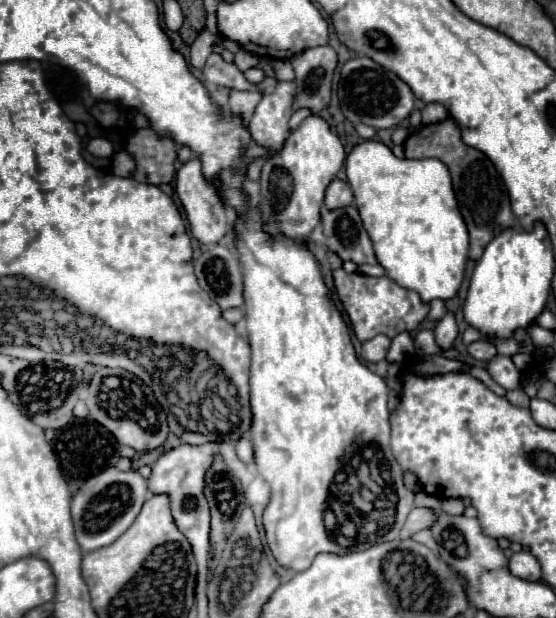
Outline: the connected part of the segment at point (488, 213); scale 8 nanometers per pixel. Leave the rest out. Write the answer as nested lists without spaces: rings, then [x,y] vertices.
[[[446,118],[442,122],[428,124],[428,126],[414,130],[404,142],[404,156],[406,158],[438,158],[450,170],[458,206],[468,226],[468,232],[470,232],[470,254],[468,256],[472,260],[480,258],[480,252],[484,252],[484,246],[488,244],[488,240],[492,240],[492,236],[500,228],[516,226],[514,222],[516,218],[510,208],[506,186],[502,178],[498,176],[494,164],[480,150],[470,148],[460,140],[460,128],[456,126],[452,118]]]

